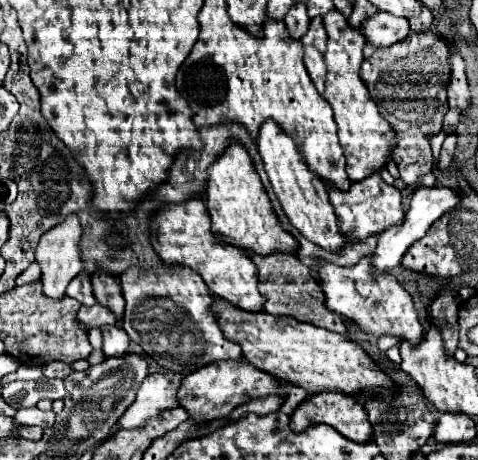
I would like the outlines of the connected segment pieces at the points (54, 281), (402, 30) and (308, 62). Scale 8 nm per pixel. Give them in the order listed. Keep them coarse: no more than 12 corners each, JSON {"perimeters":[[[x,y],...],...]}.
{"perimeters":[[[78,218],[40,238],[36,262],[44,296],[64,298],[84,270]],[[376,12],[360,24],[368,44],[382,48],[410,34],[406,18]],[[304,46],[304,66],[312,84],[324,92],[322,54],[312,46]]]}

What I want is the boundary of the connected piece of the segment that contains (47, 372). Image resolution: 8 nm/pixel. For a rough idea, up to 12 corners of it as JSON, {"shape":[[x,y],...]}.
{"shape":[[52,361],[43,366],[49,379],[68,376],[73,372],[71,364]]}

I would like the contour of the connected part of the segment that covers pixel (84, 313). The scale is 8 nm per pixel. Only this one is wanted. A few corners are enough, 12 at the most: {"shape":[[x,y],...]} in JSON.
{"shape":[[94,304],[80,306],[76,322],[88,332],[116,324],[116,318]]}

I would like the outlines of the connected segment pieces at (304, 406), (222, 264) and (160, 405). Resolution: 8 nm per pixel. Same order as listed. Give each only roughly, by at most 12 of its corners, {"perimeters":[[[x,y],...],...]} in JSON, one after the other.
{"perimeters":[[[314,394],[290,428],[328,424],[352,442],[372,426],[362,402],[346,394]],[[200,198],[152,220],[152,246],[246,312],[258,268],[210,230]],[[150,374],[122,414],[120,428],[142,426],[176,408],[182,374]]]}

